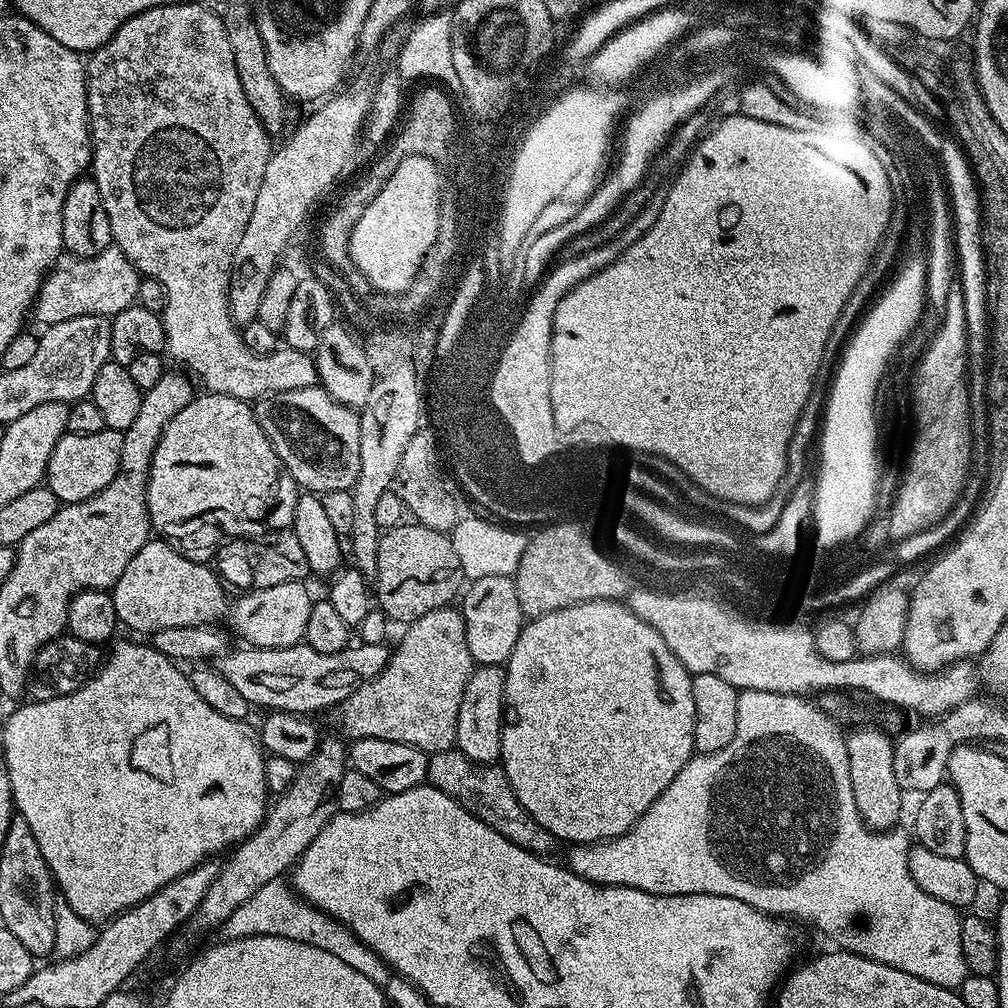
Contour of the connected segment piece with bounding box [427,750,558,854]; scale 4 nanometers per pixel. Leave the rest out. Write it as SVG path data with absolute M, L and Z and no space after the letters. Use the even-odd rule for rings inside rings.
M459 750L450 752L433 752L428 758L427 783L442 790L450 798L458 801L463 808L470 810L486 826L498 830L510 842L522 846L527 852L548 854L552 847L558 844L555 836L551 836L541 824L518 802L514 794L514 786L506 778L503 767L476 764L466 754Z

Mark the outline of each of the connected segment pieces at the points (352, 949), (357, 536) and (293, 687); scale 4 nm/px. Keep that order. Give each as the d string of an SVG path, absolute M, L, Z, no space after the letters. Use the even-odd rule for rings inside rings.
M284 878L266 882L262 890L246 898L246 902L242 902L242 906L238 906L238 910L234 910L230 918L226 918L226 922L222 925L222 936L226 940L237 940L247 936L290 938L294 942L302 942L318 950L327 950L337 958L342 958L346 966L366 974L366 978L370 978L375 984L383 986L390 979L390 969L382 957L371 952L345 924L339 924L331 916L312 907L307 900L300 899L291 883Z
M393 367L383 375L382 380L376 380L359 413L359 476L351 491L355 514L350 543L353 565L369 580L375 579L377 574L378 546L382 535L374 515L375 507L382 494L393 487L392 482L397 481L406 448L419 431L420 418L424 416L423 385L418 384L415 374L406 367Z
M303 642L285 648L239 647L215 657L216 672L242 693L248 705L256 707L257 704L263 710L297 714L313 714L323 708L335 709L346 698L350 698L358 686L378 678L390 657L387 643L356 642L337 652L319 652Z

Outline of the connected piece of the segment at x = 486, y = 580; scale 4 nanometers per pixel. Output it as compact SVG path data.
M512 576L480 577L472 580L463 593L462 611L466 626L466 640L470 646L470 654L477 665L498 664L507 665L510 654L514 650L514 642L518 642L518 634L524 629L526 617L518 602L516 581Z

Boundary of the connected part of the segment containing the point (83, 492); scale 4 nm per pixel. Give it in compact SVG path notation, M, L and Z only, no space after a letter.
M113 428L98 430L98 434L74 434L68 432L61 436L50 454L46 487L55 494L61 505L73 504L89 500L102 491L120 472L122 458L123 432L115 432Z

